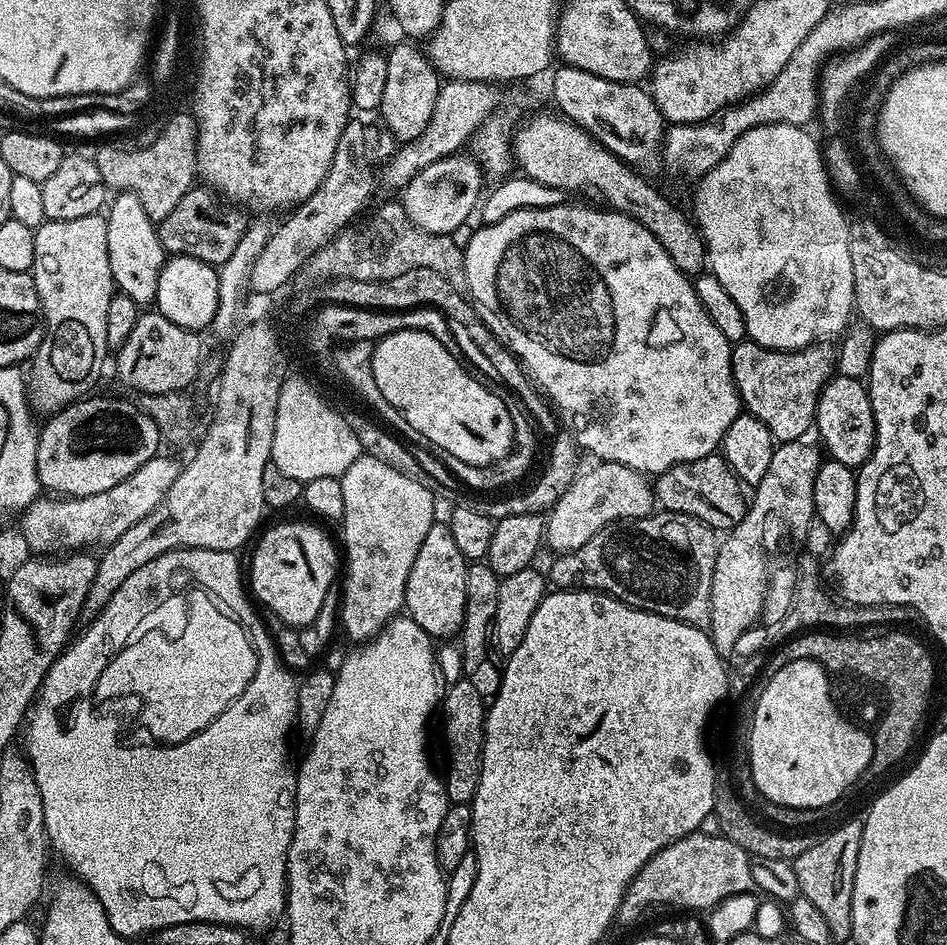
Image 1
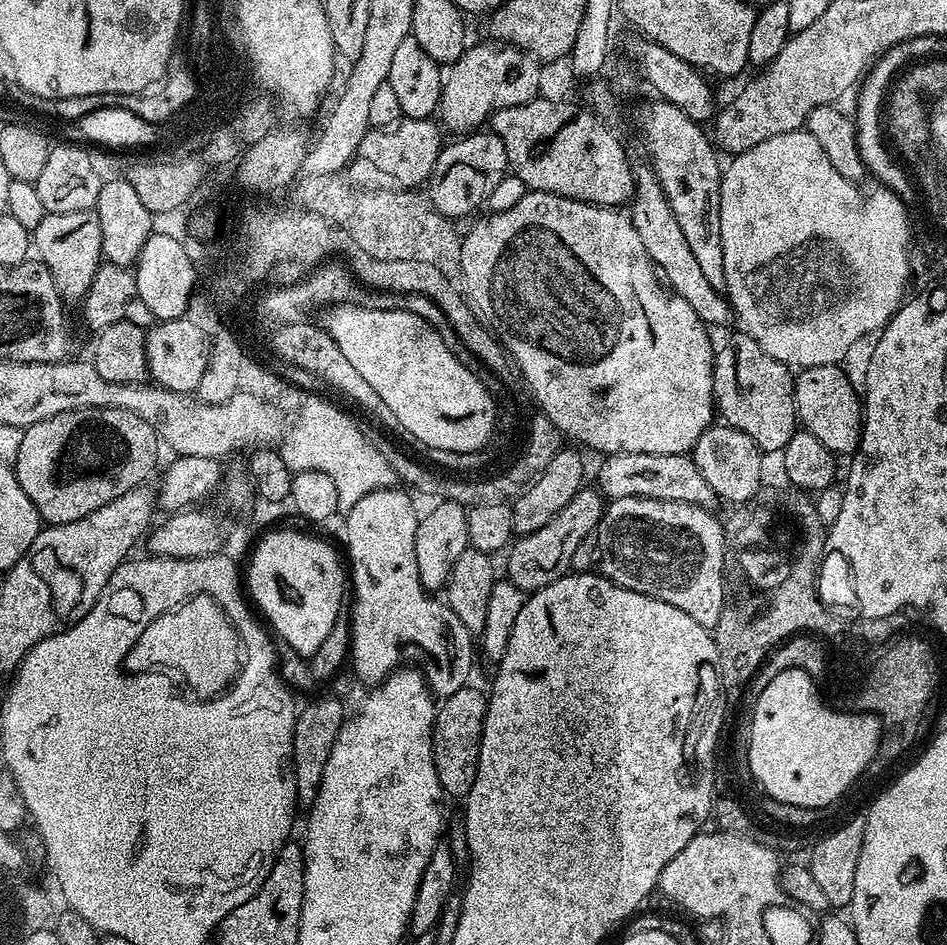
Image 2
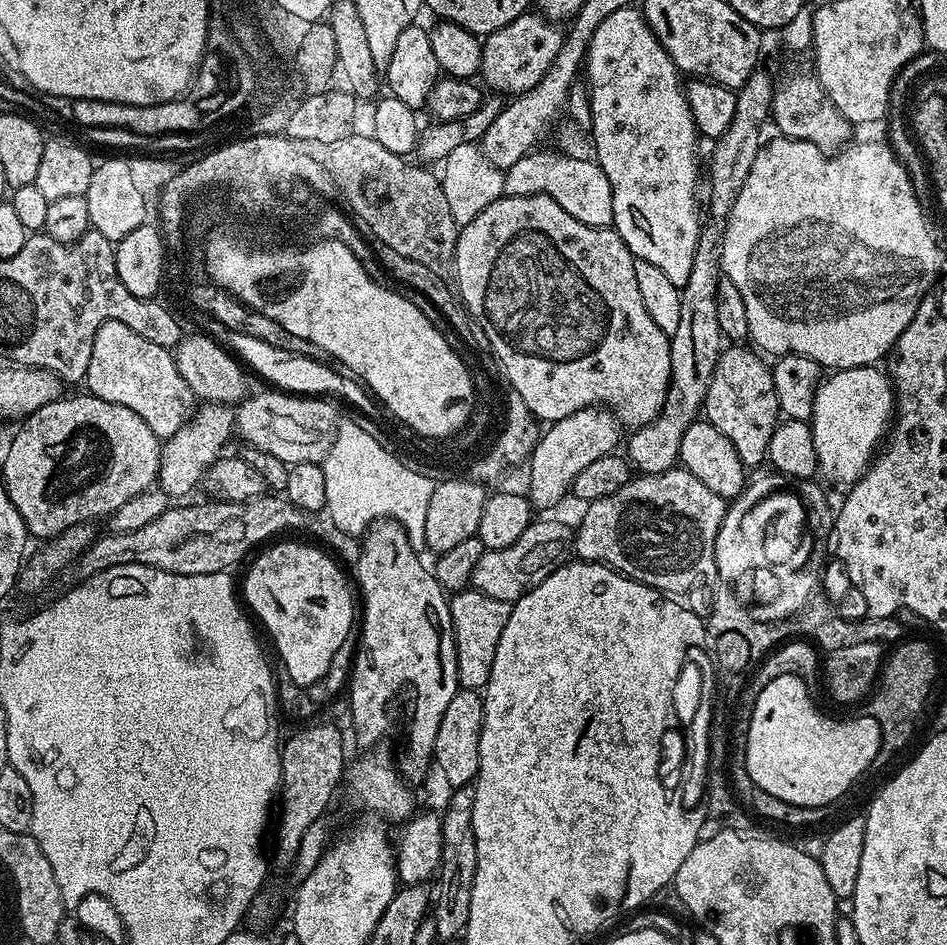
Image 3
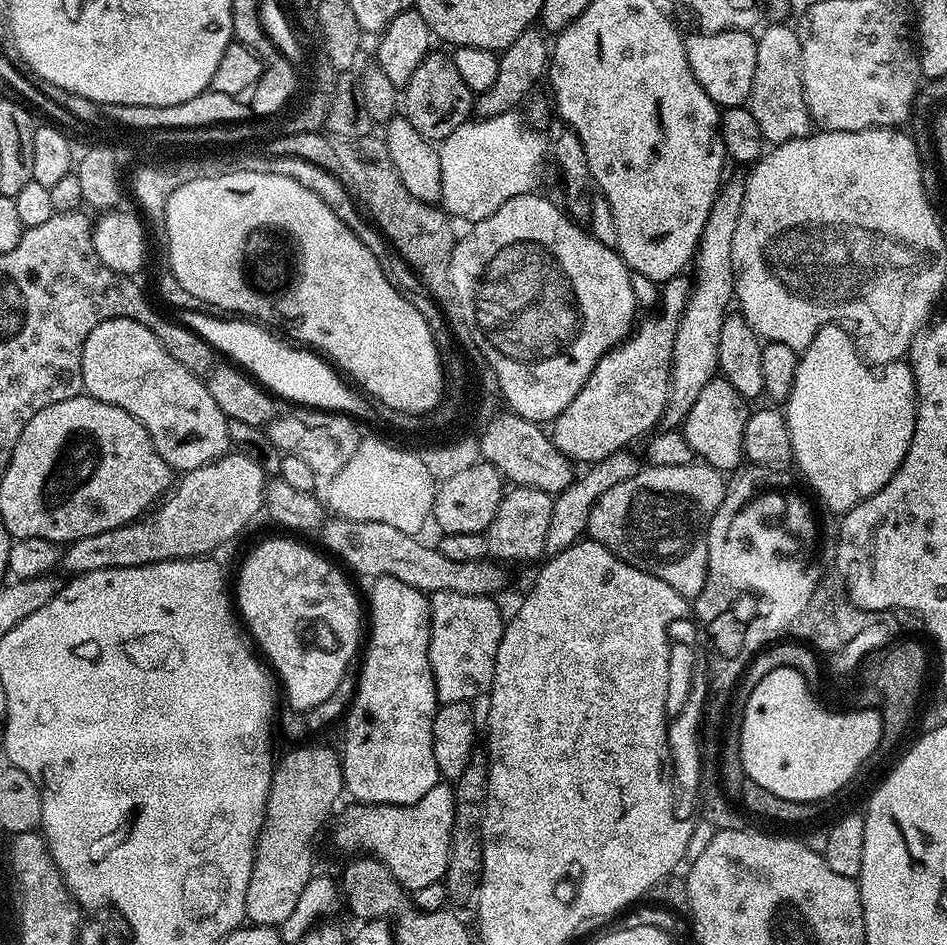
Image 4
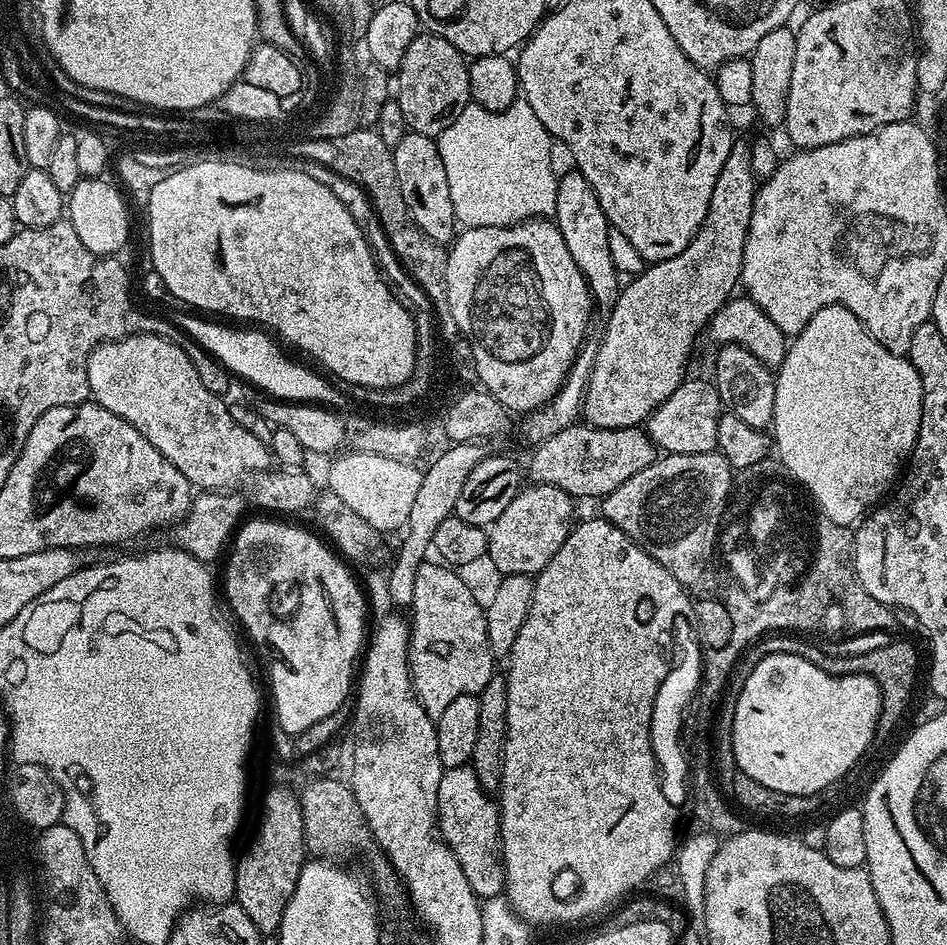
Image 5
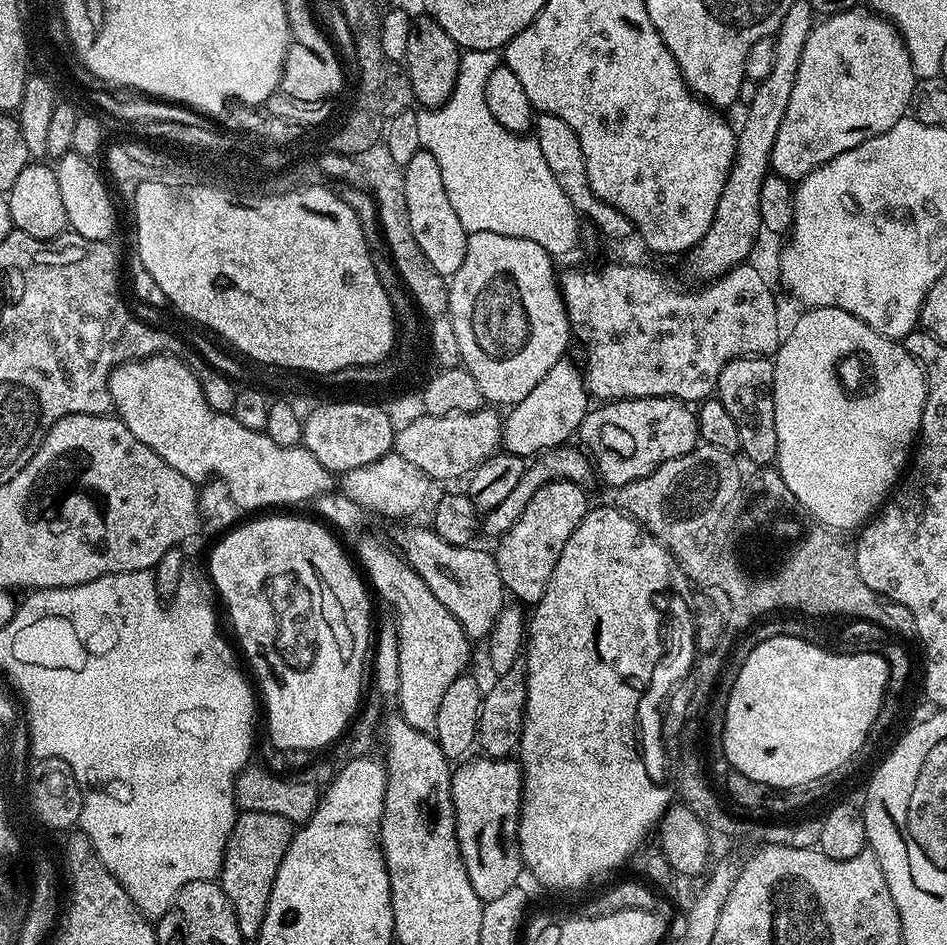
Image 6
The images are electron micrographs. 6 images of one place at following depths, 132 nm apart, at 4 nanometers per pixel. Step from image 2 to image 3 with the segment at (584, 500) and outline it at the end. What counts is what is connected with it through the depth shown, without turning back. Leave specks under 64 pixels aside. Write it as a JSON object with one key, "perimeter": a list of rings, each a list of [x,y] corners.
{"perimeter":[[[533,519],[532,524],[522,530],[518,542],[502,550],[484,551],[482,558],[478,558],[478,566],[474,566],[471,587],[490,598],[509,602],[520,600],[569,559],[573,544],[573,529],[567,528],[562,521]]]}

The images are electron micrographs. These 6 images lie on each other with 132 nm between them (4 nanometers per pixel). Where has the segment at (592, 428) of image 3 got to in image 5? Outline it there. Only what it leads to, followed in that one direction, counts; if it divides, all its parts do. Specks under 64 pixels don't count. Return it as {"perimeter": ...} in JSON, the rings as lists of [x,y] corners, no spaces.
{"perimeter":[[[737,139],[733,143],[730,154],[726,158],[726,162],[722,162],[722,171],[718,173],[718,178],[714,182],[714,190],[710,194],[710,206],[706,210],[706,218],[702,222],[702,226],[698,230],[698,234],[694,234],[694,238],[690,242],[690,246],[686,246],[686,250],[682,250],[682,254],[674,254],[674,258],[666,258],[665,260],[657,260],[649,263],[644,271],[638,273],[637,276],[631,277],[619,289],[619,296],[611,312],[607,313],[608,329],[604,332],[604,337],[599,337],[597,346],[597,357],[594,358],[594,366],[590,371],[589,384],[586,386],[583,419],[594,428],[634,428],[643,425],[651,416],[652,412],[658,406],[662,406],[662,402],[666,402],[666,398],[670,398],[670,394],[674,394],[674,390],[678,390],[678,386],[684,379],[688,368],[688,359],[692,356],[692,347],[696,344],[696,339],[707,329],[712,316],[720,309],[723,304],[727,304],[730,297],[737,291],[740,284],[740,275],[742,274],[742,258],[744,257],[744,247],[746,246],[746,234],[750,228],[750,214],[754,210],[754,198],[758,181],[756,175],[750,170],[750,150],[751,143],[746,139]]]}

